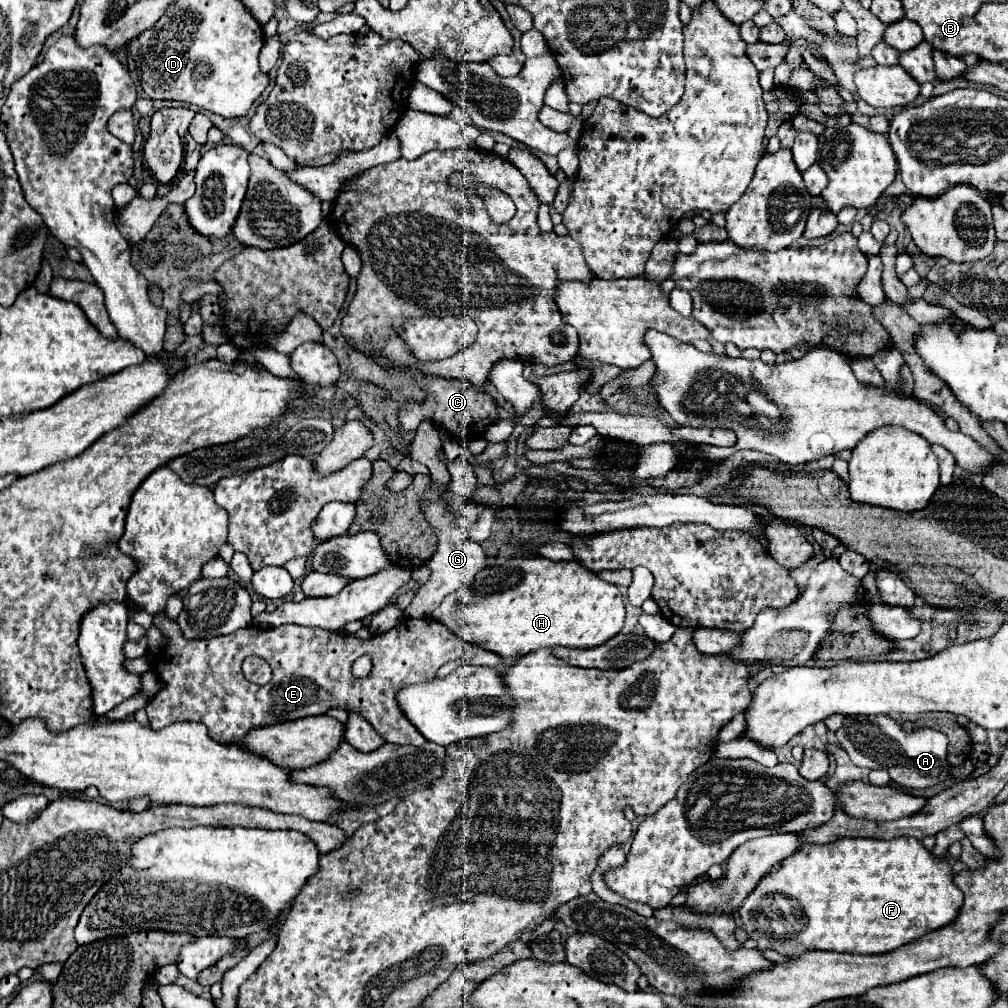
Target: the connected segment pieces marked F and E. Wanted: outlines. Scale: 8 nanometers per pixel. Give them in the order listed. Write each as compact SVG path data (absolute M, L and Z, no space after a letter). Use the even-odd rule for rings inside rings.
M839 838L829 844L805 844L797 854L787 856L777 872L765 874L741 904L739 920L761 952L775 950L785 956L813 950L883 954L953 922L961 904L963 894L953 884L951 866L945 860L935 860L917 838Z
M165 612L153 616L153 628L161 630L167 644L153 660L161 690L145 706L151 728L161 730L181 720L203 722L209 728L209 736L221 744L241 744L251 730L261 726L319 716L329 708L343 708L363 716L385 742L421 746L425 736L401 714L397 692L405 686L433 680L437 670L445 662L457 660L461 652L464 652L462 661L465 663L475 652L473 646L477 646L457 638L457 634L433 618L403 618L391 630L375 634L369 640L297 624L279 628L247 626L229 636L187 640L177 620L171 620ZM245 656L259 656L269 662L273 678L265 686L245 680L241 672ZM359 656L369 656L373 662L369 676L363 680L351 674L351 664Z

